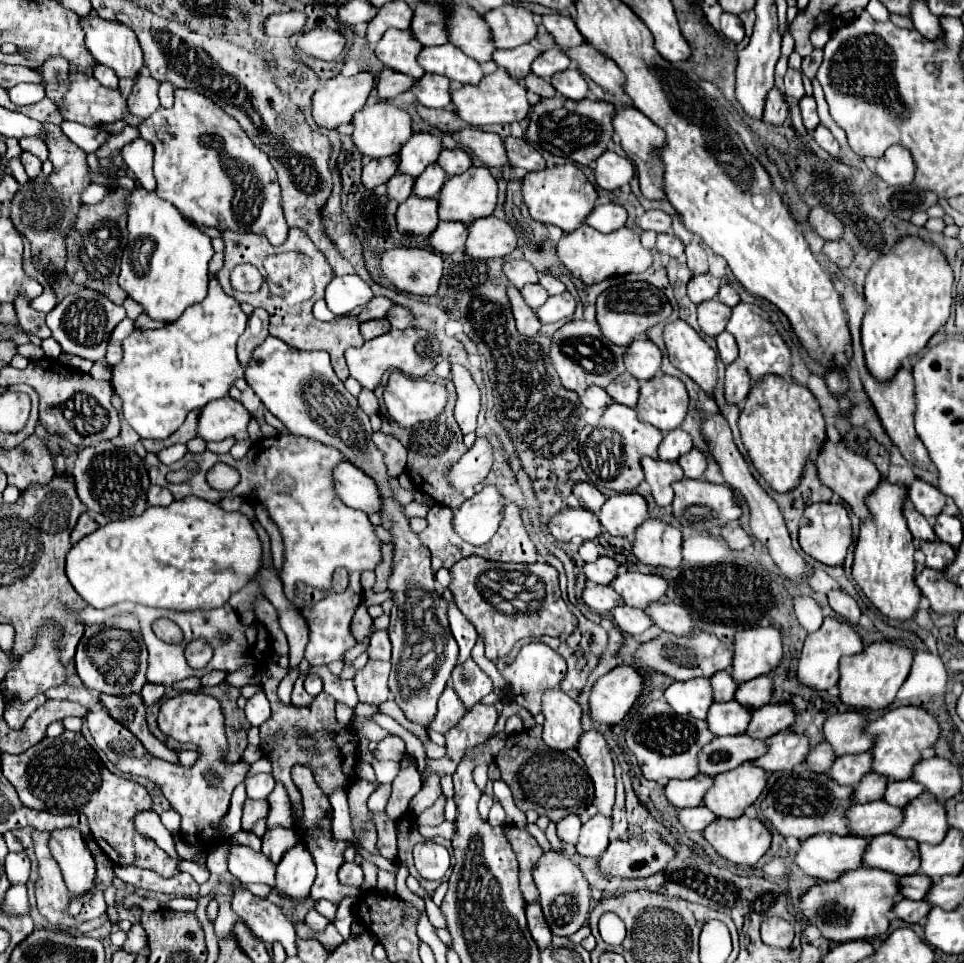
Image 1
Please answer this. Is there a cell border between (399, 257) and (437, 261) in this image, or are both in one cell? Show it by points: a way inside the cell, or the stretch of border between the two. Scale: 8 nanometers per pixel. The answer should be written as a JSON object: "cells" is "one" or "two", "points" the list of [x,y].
{"cells":"one","points":[[418,260]]}

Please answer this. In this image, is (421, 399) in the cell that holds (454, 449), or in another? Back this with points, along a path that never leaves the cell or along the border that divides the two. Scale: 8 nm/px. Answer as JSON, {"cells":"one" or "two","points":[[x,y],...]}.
{"cells":"two","points":[[387,411],[404,427],[413,427],[414,425],[438,418],[448,402],[448,392],[444,386],[437,384],[432,379]]}

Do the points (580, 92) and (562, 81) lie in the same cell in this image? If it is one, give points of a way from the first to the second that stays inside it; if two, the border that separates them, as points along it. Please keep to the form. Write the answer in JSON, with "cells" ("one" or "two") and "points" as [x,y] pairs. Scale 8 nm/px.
{"cells":"one","points":[[573,90]]}

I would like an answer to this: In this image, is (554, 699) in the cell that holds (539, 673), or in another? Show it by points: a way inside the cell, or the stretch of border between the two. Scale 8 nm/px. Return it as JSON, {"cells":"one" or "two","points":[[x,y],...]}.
{"cells":"two","points":[[541,713],[542,695],[548,689],[560,687]]}

